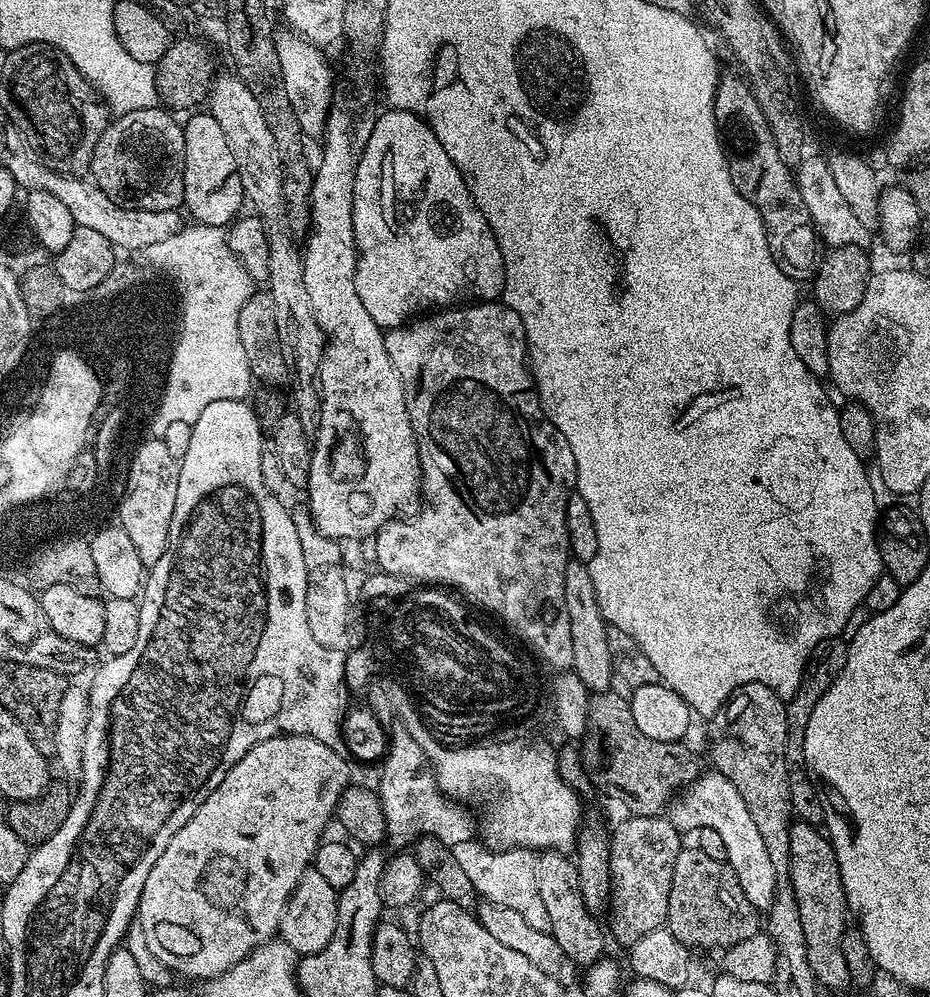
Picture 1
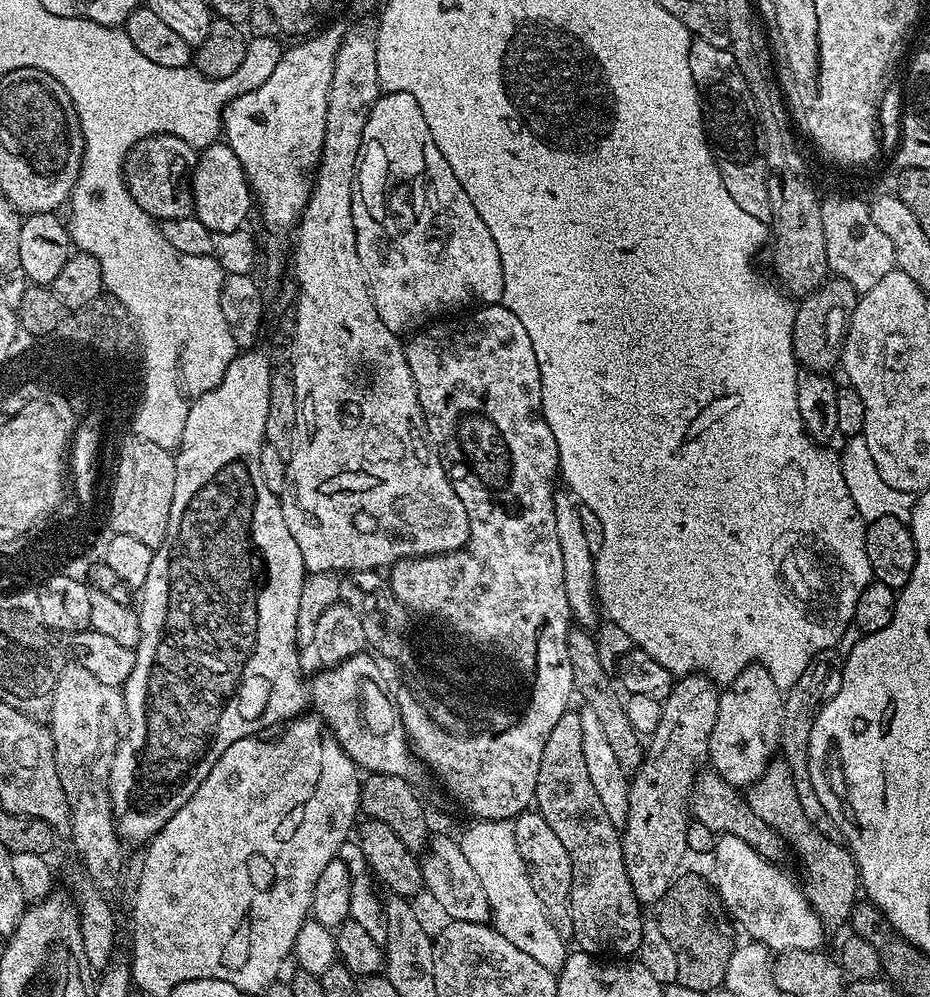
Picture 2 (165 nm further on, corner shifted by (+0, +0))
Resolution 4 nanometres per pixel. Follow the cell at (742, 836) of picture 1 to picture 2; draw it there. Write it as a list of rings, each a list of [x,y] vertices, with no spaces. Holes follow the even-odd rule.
[[[721,835],[716,841],[714,857],[716,856],[716,884],[714,880],[714,892],[720,895],[722,903],[728,907],[728,912],[749,932],[751,939],[758,944],[764,944],[773,953],[793,952],[804,950],[806,952],[817,951],[824,940],[824,924],[820,916],[808,905],[806,897],[800,893],[800,888],[787,876],[783,867],[771,864],[754,846],[746,846],[742,838]]]

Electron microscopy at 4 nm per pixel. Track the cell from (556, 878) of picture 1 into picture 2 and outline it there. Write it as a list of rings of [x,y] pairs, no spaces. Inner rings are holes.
[[[535,810],[520,813],[512,821],[514,826],[514,842],[518,842],[518,854],[528,864],[530,882],[534,886],[534,894],[538,894],[538,902],[546,910],[551,925],[559,936],[571,939],[573,932],[573,915],[570,914],[570,887],[573,886],[573,864],[566,851],[566,846],[558,839],[558,834],[550,830],[546,818]]]

